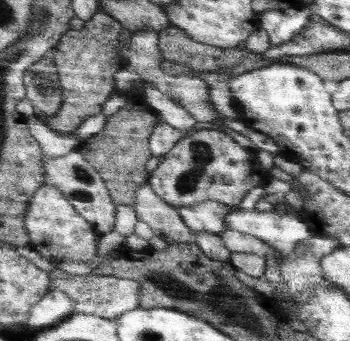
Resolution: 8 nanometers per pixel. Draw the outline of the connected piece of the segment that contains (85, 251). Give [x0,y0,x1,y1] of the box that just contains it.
[26,185,96,268]

